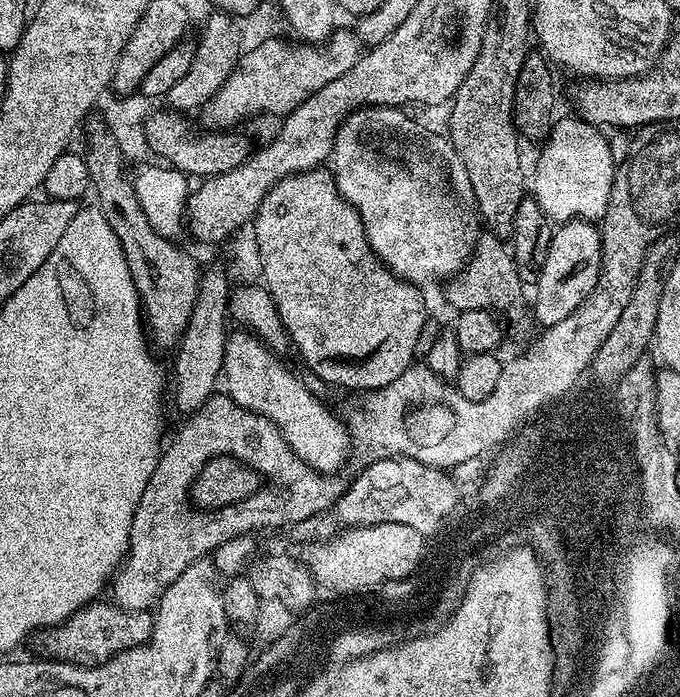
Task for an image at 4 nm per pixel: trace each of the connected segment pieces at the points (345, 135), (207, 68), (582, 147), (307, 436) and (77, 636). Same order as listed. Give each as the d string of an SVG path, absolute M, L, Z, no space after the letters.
M399 107L395 108L360 108L355 112L349 113L344 121L341 122L340 129L337 131L336 140L333 142L332 155L330 157L330 171L332 177L336 179L336 185L338 190L346 198L346 202L350 202L350 206L354 206L354 210L362 218L364 223L364 229L366 230L366 236L370 242L370 246L376 251L376 257L394 273L395 276L399 276L400 279L408 281L409 284L415 284L417 286L425 286L424 284L436 284L439 280L444 280L443 282L451 281L453 276L460 273L467 265L468 261L472 259L472 253L476 250L476 244L480 241L482 235L482 221L479 217L479 213L476 211L476 199L474 198L474 190L470 186L470 174L466 174L466 166L462 166L462 158L458 158L458 154L454 150L451 140L445 138L443 135L440 136L436 132L427 132L420 124L415 124L410 117L407 116L407 111L401 110Z
M219 10L211 14L213 16L204 24L204 34L200 42L195 45L193 65L174 86L171 86L166 97L167 107L181 114L188 114L191 108L203 109L208 100L214 98L214 94L218 94L226 78L230 78L230 74L240 63L242 47L240 48L240 32L236 29L237 21L229 13Z
M583 118L575 119L557 119L543 141L544 149L536 160L534 197L552 222L574 219L600 222L608 212L612 183L618 178L618 165L611 157L607 135L597 125Z
M236 330L229 335L226 346L224 347L224 371L222 373L223 383L228 383L226 395L233 400L237 409L253 412L256 416L265 416L269 420L271 427L279 432L280 436L296 456L302 458L311 468L317 472L334 474L341 471L348 454L352 452L351 436L348 433L348 425L343 419L334 416L283 364L281 357L273 352L259 336L248 330Z
M93 602L74 615L68 617L63 624L53 626L43 633L40 644L53 660L63 660L65 664L80 664L92 668L104 664L119 652L127 648L136 648L139 644L147 644L152 637L153 613L148 610L132 612L122 608L115 602L100 604Z

